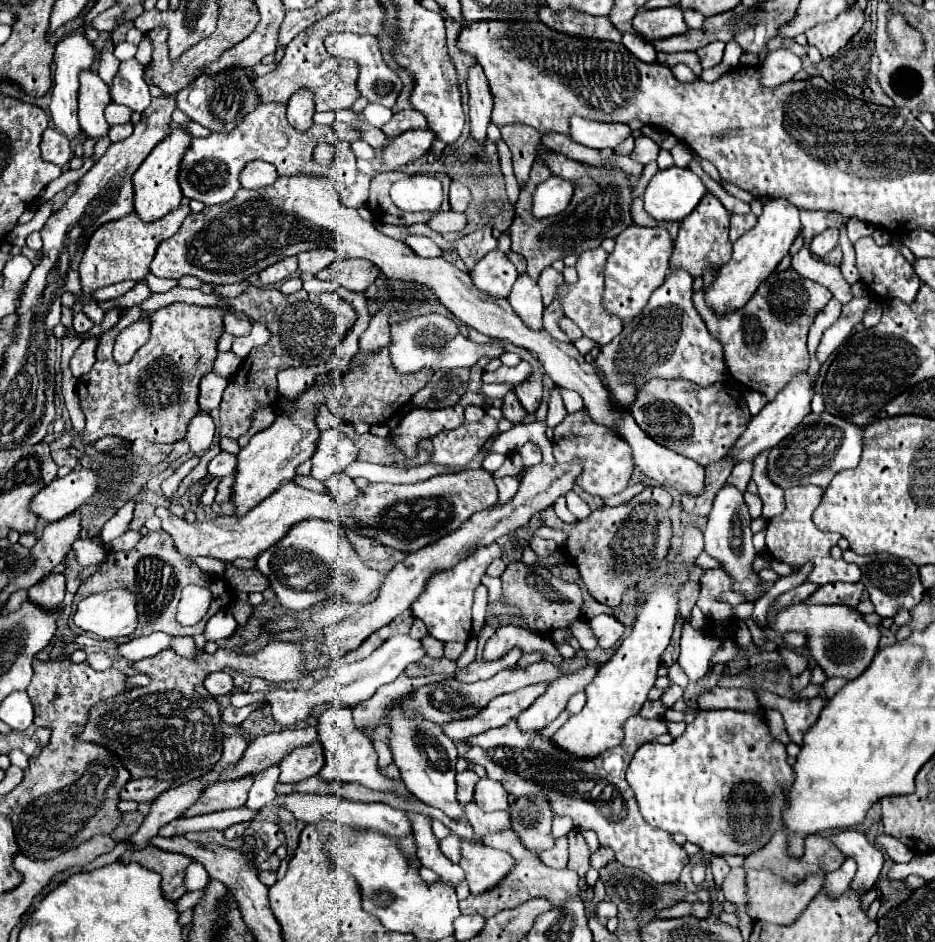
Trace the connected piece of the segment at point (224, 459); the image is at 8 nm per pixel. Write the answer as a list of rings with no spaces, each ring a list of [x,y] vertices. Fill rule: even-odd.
[[[221,451],[215,459],[211,459],[211,463],[207,465],[207,473],[209,475],[215,475],[215,477],[229,477],[235,473],[235,463],[237,463],[237,457],[231,455],[231,453],[225,453]]]

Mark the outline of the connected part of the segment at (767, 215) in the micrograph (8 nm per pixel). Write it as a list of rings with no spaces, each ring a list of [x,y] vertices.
[[[785,197],[765,201],[757,225],[733,243],[731,261],[719,269],[715,283],[705,291],[707,305],[711,305],[711,309],[715,309],[717,313],[727,313],[731,309],[743,307],[761,285],[761,281],[765,281],[781,263],[781,259],[789,253],[789,247],[797,239],[799,229],[799,209],[791,201],[787,201]]]

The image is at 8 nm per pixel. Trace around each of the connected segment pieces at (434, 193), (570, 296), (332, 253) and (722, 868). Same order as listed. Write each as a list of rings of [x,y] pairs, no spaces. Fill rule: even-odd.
[[[413,175],[391,185],[391,199],[401,211],[429,211],[441,207],[441,181],[433,175]]]
[[[595,247],[591,251],[585,251],[579,255],[579,261],[577,261],[577,273],[579,273],[579,279],[575,285],[571,285],[569,293],[565,295],[563,299],[563,309],[565,309],[565,315],[569,319],[575,321],[575,325],[583,331],[585,337],[593,339],[595,343],[599,345],[607,345],[615,335],[619,335],[619,331],[623,329],[623,323],[619,323],[619,319],[607,315],[601,307],[601,295],[603,295],[603,267],[605,267],[605,259],[607,259],[607,253],[603,251],[603,247]]]
[[[327,247],[321,251],[305,251],[305,253],[297,255],[297,259],[299,259],[299,271],[315,275],[317,271],[321,271],[321,269],[329,267],[333,261],[337,261],[339,253],[331,247]]]
[[[715,855],[713,857],[713,863],[711,863],[711,869],[713,869],[713,877],[715,877],[715,885],[717,887],[721,887],[721,883],[723,883],[723,879],[727,877],[727,873],[731,871],[731,867],[719,857],[719,855]]]

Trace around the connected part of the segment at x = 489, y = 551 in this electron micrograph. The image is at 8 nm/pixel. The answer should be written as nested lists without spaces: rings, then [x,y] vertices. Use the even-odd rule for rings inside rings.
[[[491,543],[491,547],[481,547],[479,551],[475,551],[475,555],[471,555],[471,559],[459,563],[459,567],[453,567],[451,571],[443,571],[443,575],[435,575],[435,579],[431,579],[431,587],[427,587],[427,593],[419,595],[419,599],[411,605],[413,615],[423,619],[429,635],[433,635],[443,643],[469,641],[473,631],[473,623],[471,623],[473,591],[481,583],[481,577],[491,565],[491,561],[497,557],[501,557],[501,547],[497,543]]]

